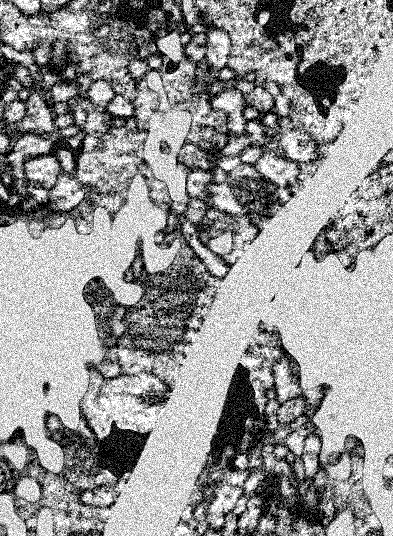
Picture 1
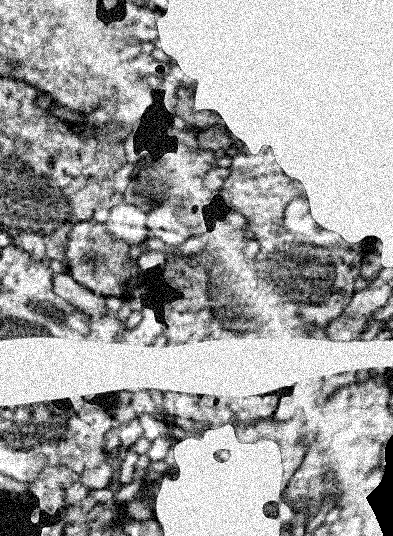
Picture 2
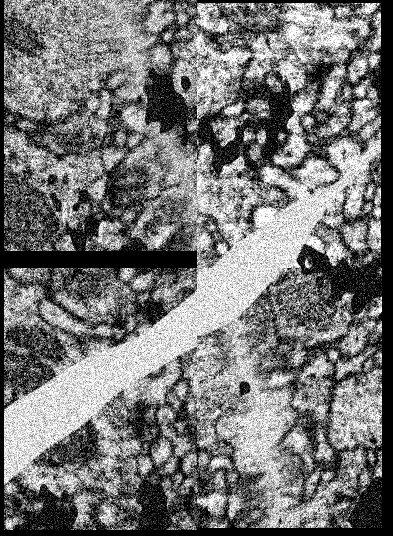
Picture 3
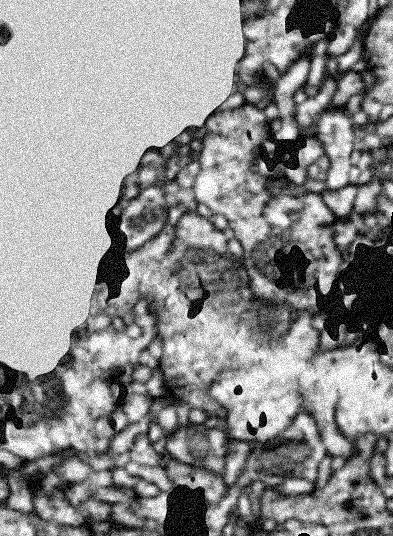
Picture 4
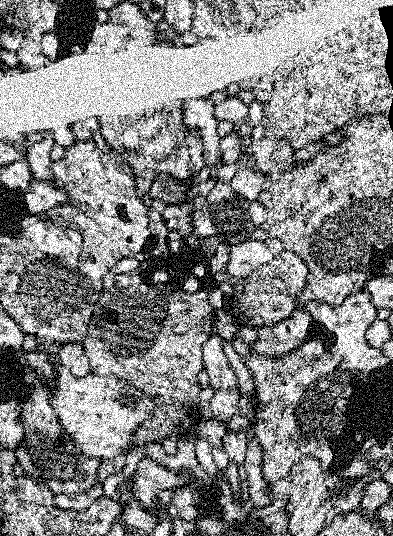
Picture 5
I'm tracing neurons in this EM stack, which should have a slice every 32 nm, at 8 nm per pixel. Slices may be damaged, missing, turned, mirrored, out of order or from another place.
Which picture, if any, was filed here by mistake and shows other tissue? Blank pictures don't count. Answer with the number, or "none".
none

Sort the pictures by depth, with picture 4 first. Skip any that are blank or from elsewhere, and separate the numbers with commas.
4, 3, 2, 5, 1

